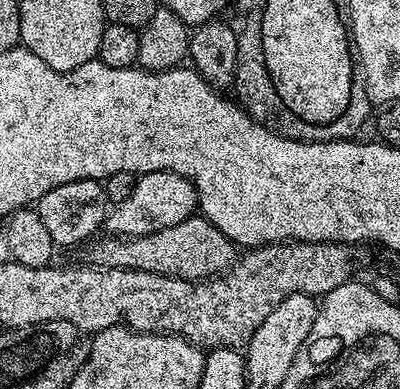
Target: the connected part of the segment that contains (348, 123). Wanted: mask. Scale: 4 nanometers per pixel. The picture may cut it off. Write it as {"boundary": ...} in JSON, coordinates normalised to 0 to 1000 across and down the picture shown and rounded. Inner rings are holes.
{"boundary":[[[645,51],[615,57],[595,77],[580,242],[595,270],[615,285],[628,308],[720,360],[740,360],[743,365],[860,365],[885,360],[903,347],[895,342],[903,339],[905,321],[923,303],[928,311],[930,303],[930,283],[925,293],[930,265],[915,234],[915,193],[895,185],[885,193],[870,278],[860,278],[860,288],[850,288],[850,298],[840,298],[840,308],[830,308],[808,324],[750,308],[750,298],[740,298],[730,288],[730,278],[720,278],[720,267],[710,267],[710,257],[700,257],[700,237],[690,237],[690,216],[680,216],[670,165],[660,154],[655,59]]]}

